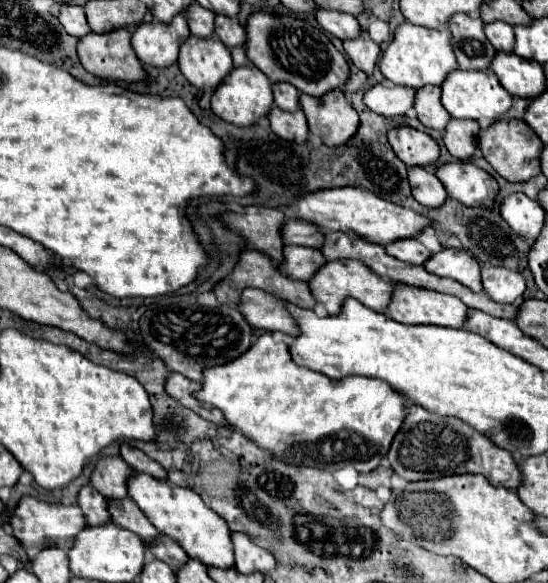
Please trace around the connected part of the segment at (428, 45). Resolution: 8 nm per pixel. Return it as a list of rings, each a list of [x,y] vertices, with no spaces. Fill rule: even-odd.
[[[401,23],[393,31],[393,39],[379,59],[379,69],[395,85],[405,85],[419,89],[423,85],[441,85],[449,71],[457,69],[455,55],[451,51],[449,29],[427,29],[411,23]]]

